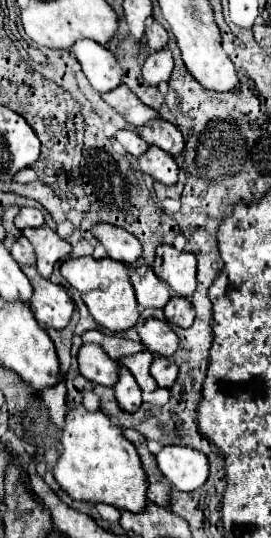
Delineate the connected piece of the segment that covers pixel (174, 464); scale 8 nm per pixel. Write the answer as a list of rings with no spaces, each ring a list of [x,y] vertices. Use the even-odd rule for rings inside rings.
[[[163,446],[157,452],[159,470],[175,490],[191,492],[205,484],[209,460],[203,452],[187,446]]]

